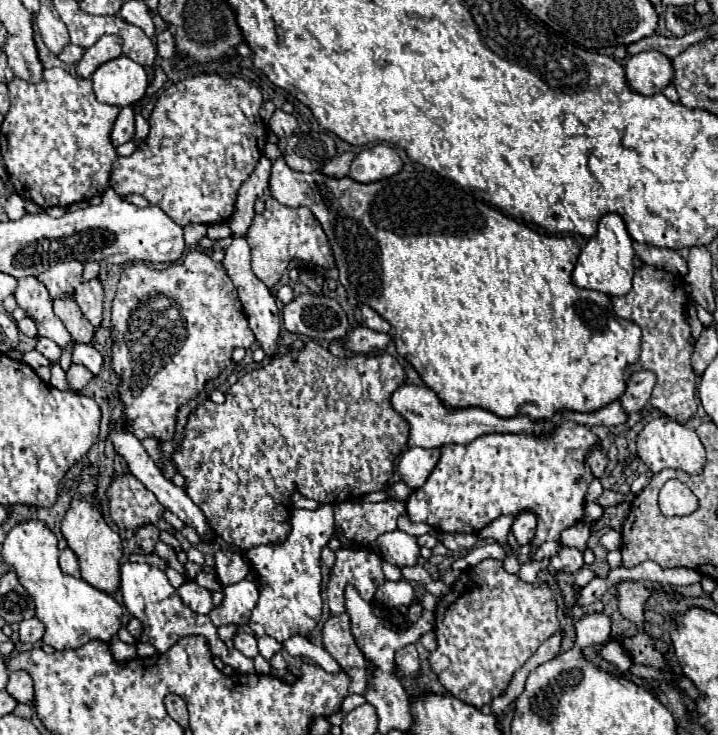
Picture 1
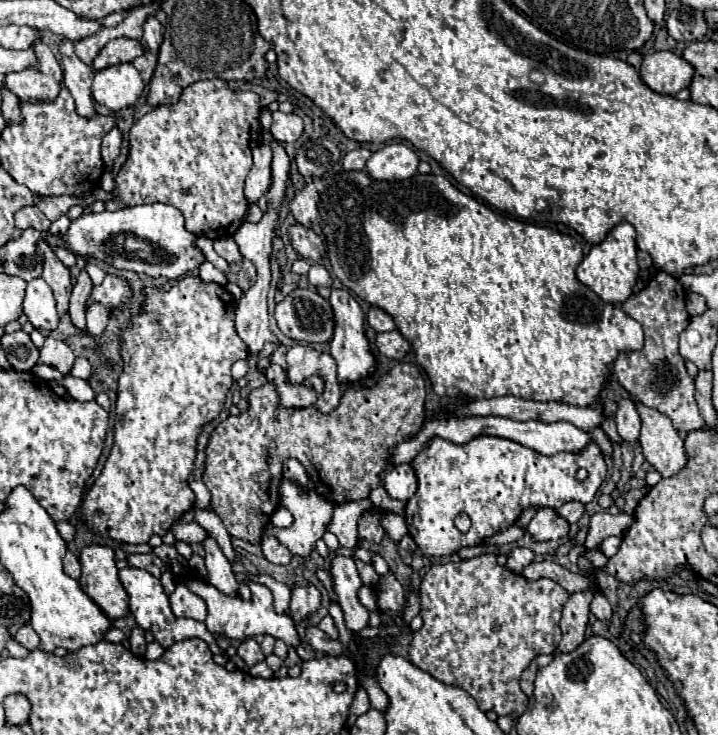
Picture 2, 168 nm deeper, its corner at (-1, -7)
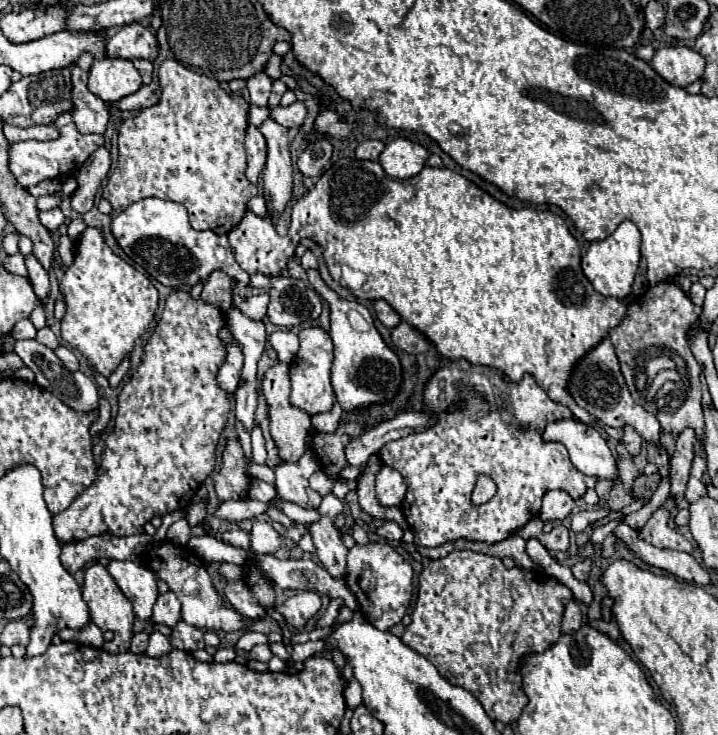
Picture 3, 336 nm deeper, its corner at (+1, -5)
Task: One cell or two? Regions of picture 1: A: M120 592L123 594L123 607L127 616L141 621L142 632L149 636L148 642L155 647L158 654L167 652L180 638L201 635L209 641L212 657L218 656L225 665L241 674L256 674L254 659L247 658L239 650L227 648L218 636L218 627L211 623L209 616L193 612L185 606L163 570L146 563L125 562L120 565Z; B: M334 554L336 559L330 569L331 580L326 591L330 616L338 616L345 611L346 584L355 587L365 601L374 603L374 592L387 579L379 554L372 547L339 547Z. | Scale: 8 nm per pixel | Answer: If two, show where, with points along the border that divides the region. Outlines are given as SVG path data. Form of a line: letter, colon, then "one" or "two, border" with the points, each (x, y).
A: one
B: one

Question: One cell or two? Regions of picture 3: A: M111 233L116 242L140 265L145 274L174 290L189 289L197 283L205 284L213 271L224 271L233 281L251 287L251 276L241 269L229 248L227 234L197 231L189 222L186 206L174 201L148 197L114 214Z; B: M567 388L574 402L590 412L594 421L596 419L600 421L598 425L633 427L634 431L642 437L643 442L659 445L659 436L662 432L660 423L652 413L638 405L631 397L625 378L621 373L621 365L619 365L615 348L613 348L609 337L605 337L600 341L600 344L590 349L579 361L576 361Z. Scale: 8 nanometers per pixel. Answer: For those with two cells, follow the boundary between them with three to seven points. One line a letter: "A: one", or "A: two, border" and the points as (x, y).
A: one
B: one

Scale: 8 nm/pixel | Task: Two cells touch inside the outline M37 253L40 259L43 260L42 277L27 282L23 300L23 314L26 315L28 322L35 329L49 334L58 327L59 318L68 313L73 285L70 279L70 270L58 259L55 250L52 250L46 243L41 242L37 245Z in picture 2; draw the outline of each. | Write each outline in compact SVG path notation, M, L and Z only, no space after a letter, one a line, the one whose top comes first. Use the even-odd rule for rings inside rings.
M46 243L37 245L37 253L43 260L43 272L41 279L46 281L52 289L55 305L59 318L68 313L70 296L73 285L70 277L70 270L63 265L62 261L55 255Z
M40 277L27 282L23 300L23 314L28 322L40 332L49 334L60 323L52 289Z

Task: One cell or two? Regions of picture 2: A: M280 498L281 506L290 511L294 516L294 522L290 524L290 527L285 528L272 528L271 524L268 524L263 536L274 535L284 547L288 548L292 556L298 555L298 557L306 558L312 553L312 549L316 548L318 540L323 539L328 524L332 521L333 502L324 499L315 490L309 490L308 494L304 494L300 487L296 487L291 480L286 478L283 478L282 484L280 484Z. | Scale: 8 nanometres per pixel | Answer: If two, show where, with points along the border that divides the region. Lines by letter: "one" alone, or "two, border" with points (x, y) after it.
A: one

